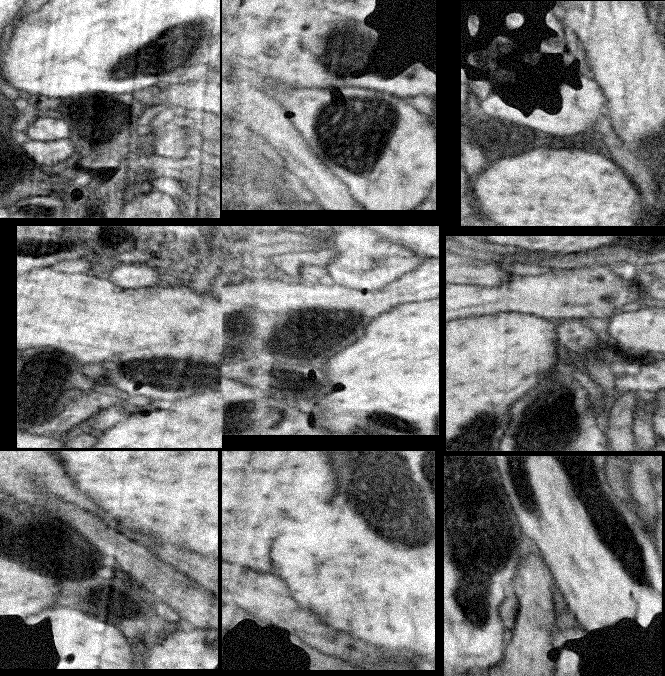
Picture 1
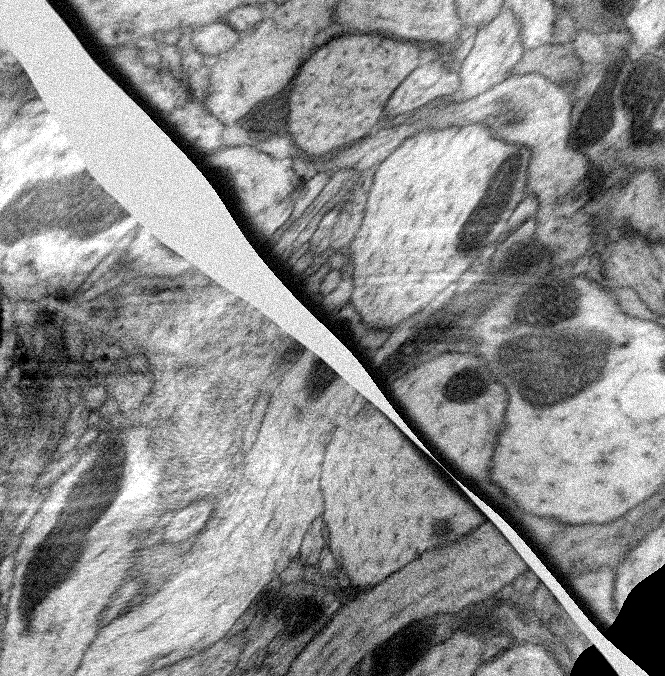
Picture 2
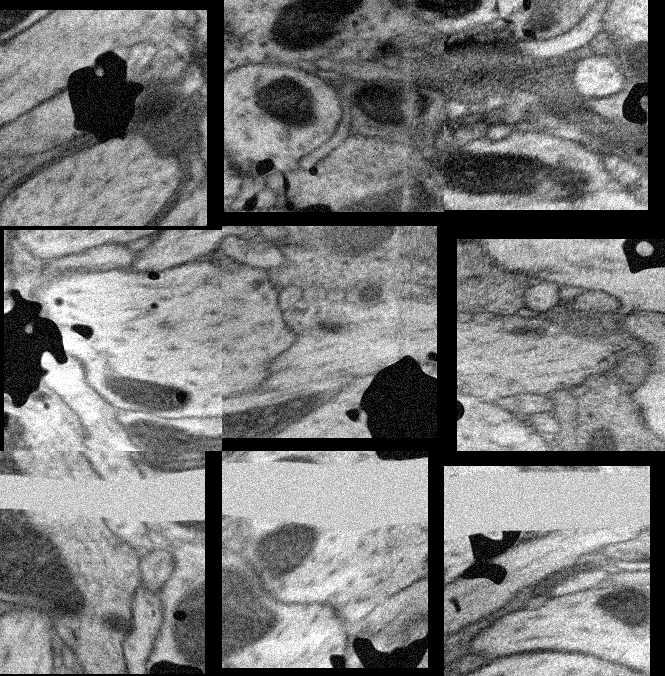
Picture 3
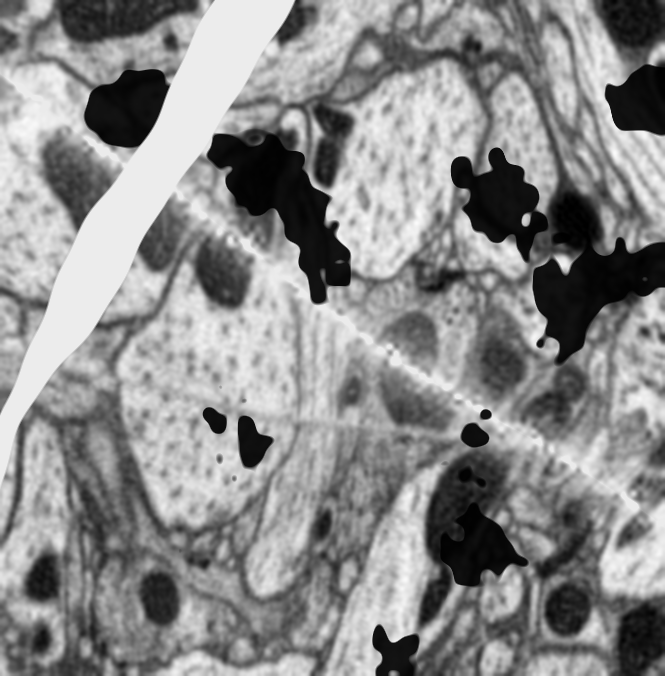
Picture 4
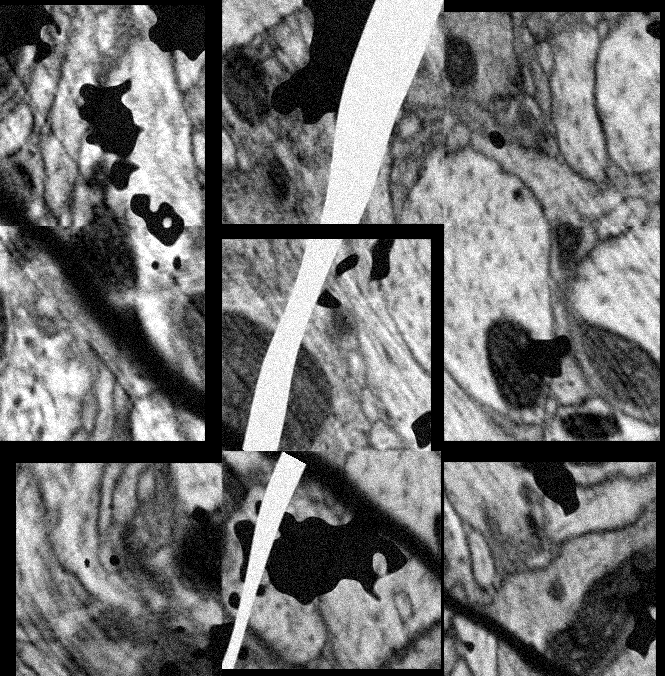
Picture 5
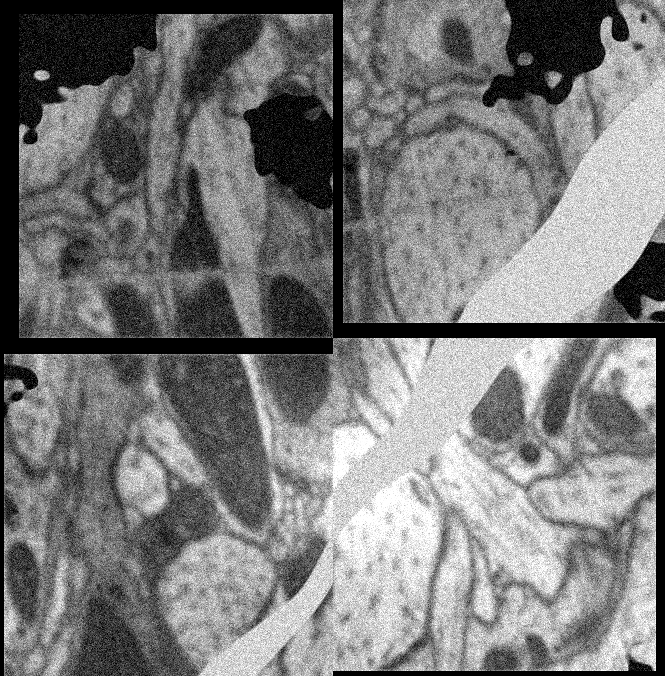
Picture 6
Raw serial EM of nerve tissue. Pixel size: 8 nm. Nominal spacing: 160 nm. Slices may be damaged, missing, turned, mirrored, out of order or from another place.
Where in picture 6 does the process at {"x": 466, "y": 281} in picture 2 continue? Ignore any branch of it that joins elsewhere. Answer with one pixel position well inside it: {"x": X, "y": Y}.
{"x": 358, "y": 598}

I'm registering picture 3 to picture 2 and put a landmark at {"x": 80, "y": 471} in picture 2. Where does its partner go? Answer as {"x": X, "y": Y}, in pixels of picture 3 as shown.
{"x": 517, "y": 153}

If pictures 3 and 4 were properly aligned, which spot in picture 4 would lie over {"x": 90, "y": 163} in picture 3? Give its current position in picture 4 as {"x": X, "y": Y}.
{"x": 544, "y": 167}

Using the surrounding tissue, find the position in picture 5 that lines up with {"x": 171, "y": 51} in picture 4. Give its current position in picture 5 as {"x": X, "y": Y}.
{"x": 552, "y": 582}

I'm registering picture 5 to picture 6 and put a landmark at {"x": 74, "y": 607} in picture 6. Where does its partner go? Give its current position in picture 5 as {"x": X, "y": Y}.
{"x": 127, "y": 632}

